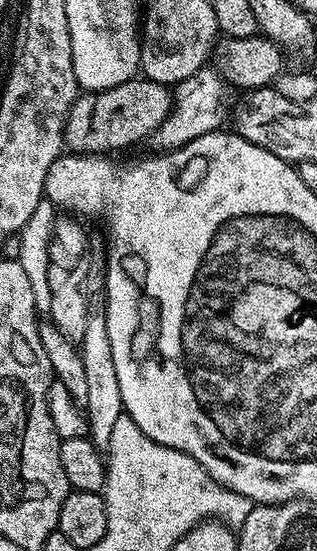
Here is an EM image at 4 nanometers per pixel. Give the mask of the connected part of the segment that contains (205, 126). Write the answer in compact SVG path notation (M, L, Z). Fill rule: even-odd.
M209 66L202 67L192 77L173 84L174 107L164 119L164 125L160 125L160 129L156 129L150 136L149 146L154 146L153 150L158 153L175 151L188 145L188 141L196 141L196 137L204 137L219 130L225 124L222 123L225 119L227 122L231 110L230 93L231 85Z

